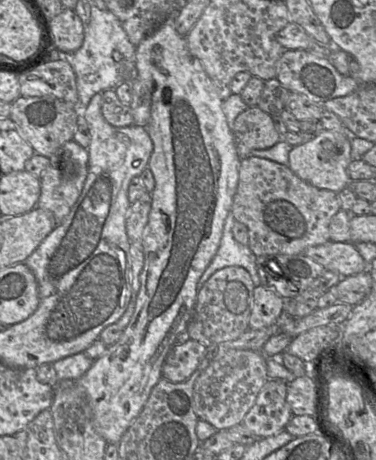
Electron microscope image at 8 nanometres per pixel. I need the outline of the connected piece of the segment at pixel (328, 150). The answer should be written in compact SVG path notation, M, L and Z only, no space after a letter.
M323 130L310 141L293 146L289 152L288 167L302 180L319 189L340 192L351 179L347 167L351 158L351 135L348 132Z

